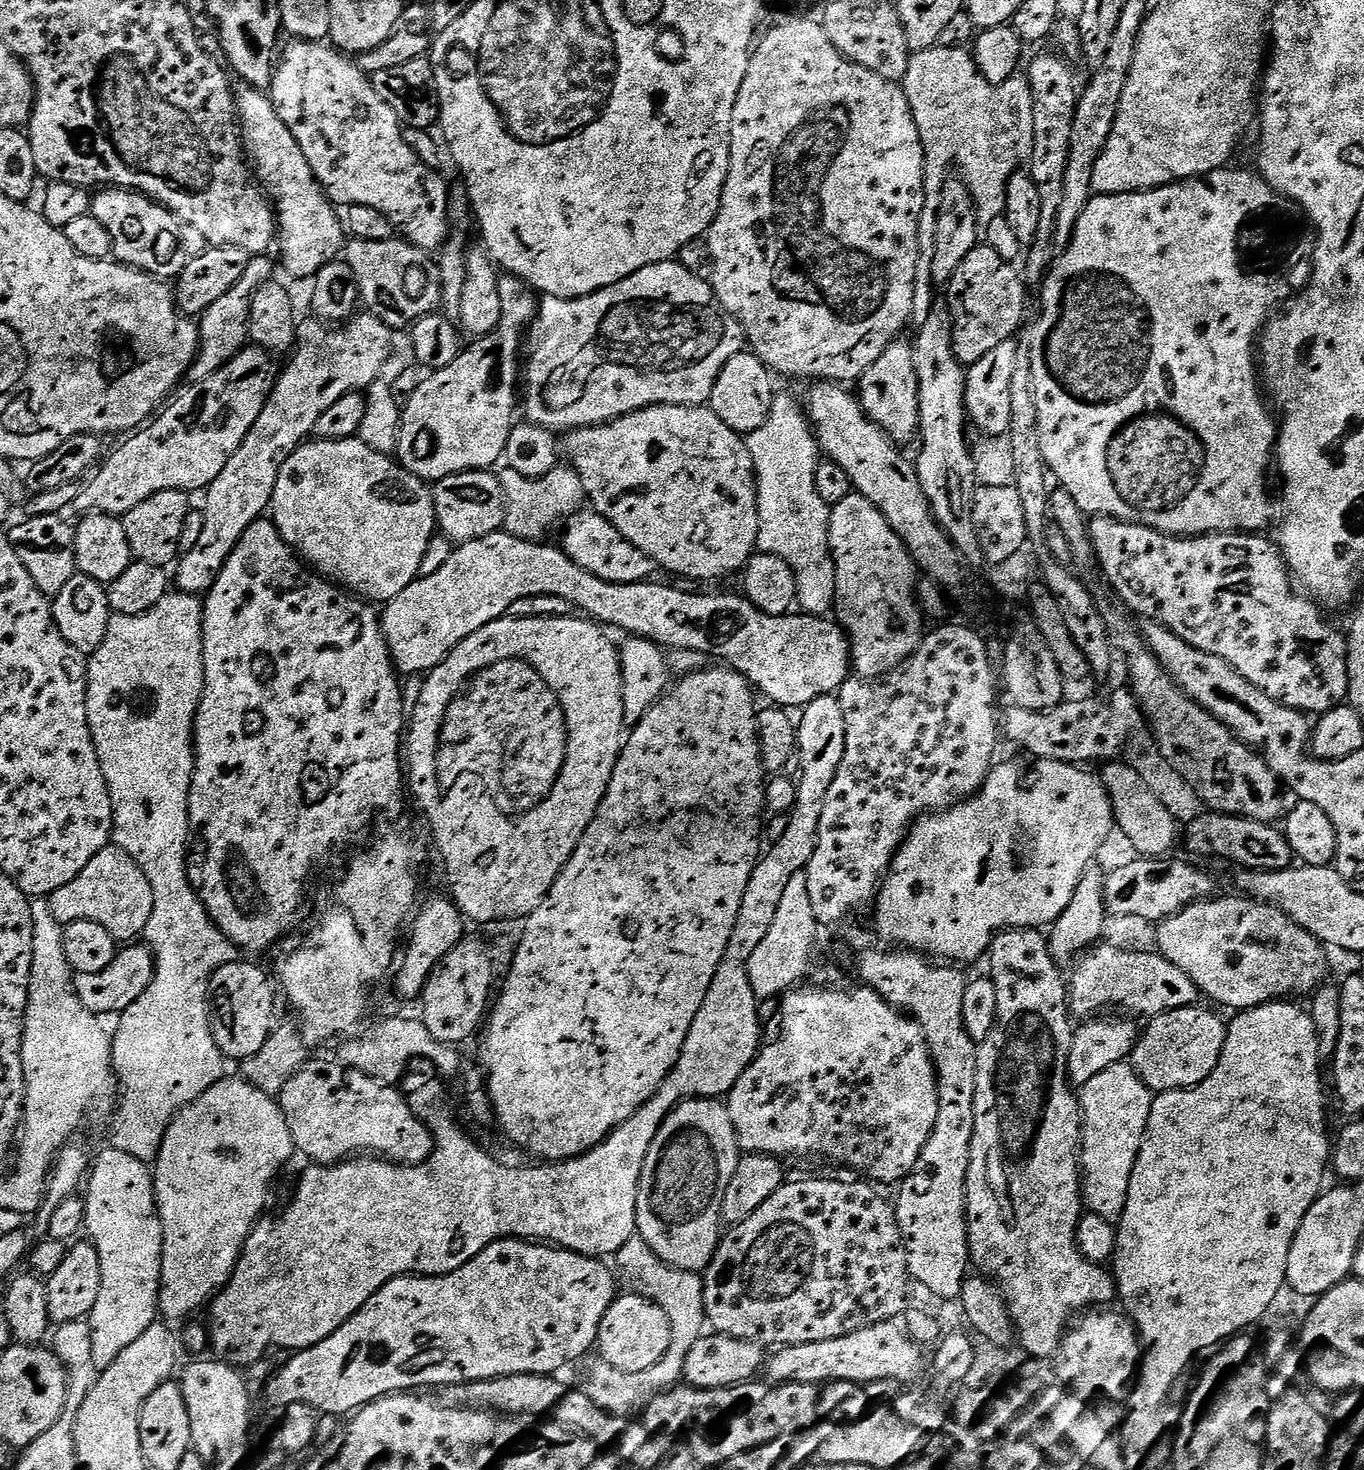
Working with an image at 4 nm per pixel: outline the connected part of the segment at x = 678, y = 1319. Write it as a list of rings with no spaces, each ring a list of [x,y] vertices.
[[[639,1236],[632,1237],[630,1242],[622,1246],[622,1250],[616,1252],[614,1264],[621,1277],[625,1277],[633,1287],[631,1289],[639,1296],[654,1300],[670,1323],[670,1345],[649,1370],[626,1374],[625,1371],[614,1370],[614,1366],[605,1360],[597,1359],[586,1372],[582,1391],[587,1397],[600,1409],[614,1413],[615,1416],[627,1417],[632,1414],[634,1404],[638,1406],[645,1403],[657,1392],[667,1391],[683,1379],[684,1362],[690,1349],[706,1330],[704,1282],[699,1273],[682,1271],[681,1268],[664,1264]]]

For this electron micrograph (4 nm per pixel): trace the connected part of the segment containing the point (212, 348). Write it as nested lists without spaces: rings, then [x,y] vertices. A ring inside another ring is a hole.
[[[267,255],[251,257],[242,278],[238,278],[238,282],[234,282],[234,286],[199,317],[200,350],[196,354],[196,361],[192,363],[190,376],[193,381],[205,380],[222,370],[222,366],[229,364],[240,353],[240,349],[249,343],[248,314],[252,299],[263,284],[273,279],[272,264],[268,259]]]

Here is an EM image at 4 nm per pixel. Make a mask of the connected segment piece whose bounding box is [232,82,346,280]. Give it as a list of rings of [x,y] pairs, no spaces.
[[[243,82],[233,83],[232,94],[236,97],[240,139],[247,159],[254,169],[255,179],[274,201],[280,260],[285,270],[296,280],[315,277],[322,266],[332,263],[341,255],[346,243],[346,233],[340,224],[337,209],[325,196],[315,174],[310,170],[310,162],[306,162],[302,146],[294,142],[294,134],[286,130],[286,122],[278,118],[278,110],[274,110],[271,95]]]

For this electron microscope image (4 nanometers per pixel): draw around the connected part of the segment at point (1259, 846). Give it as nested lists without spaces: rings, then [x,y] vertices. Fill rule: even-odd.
[[[1204,810],[1186,824],[1182,832],[1182,844],[1196,856],[1221,856],[1222,859],[1237,864],[1235,867],[1240,870],[1277,872],[1293,867],[1294,864],[1284,833],[1275,823],[1251,820],[1245,816],[1225,816]]]

